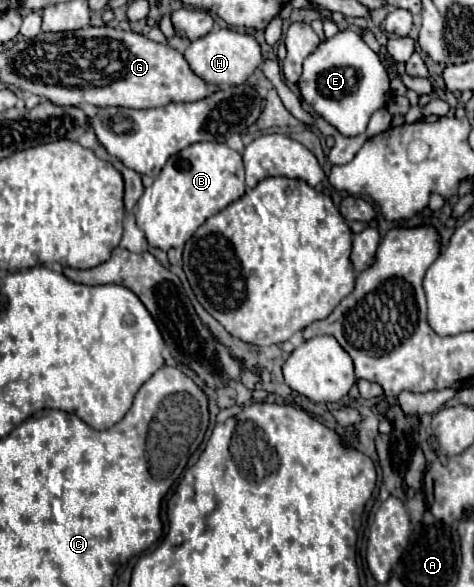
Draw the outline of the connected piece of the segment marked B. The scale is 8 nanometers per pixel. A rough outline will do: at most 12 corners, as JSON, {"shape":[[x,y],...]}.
{"shape":[[222,142],[170,156],[136,204],[150,246],[184,248],[246,190]]}

